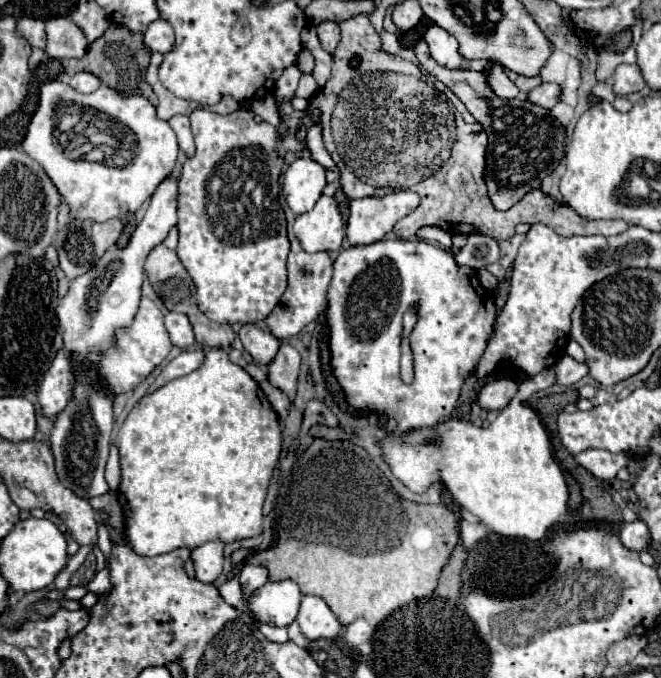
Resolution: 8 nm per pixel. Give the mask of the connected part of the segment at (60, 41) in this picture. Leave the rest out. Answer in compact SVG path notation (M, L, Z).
M51 18L45 22L47 46L45 52L51 58L81 58L87 50L83 32L67 18Z

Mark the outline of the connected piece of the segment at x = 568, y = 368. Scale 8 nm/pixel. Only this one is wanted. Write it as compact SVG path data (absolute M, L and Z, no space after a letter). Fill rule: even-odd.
M567 354L553 368L555 368L557 384L561 384L561 386L571 386L589 374L587 364L579 364L573 358L569 358Z

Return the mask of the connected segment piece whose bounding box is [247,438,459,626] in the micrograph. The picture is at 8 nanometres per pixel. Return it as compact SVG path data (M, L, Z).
M317 438L295 462L293 466L293 474L291 480L287 484L281 486L279 496L277 496L277 506L275 506L275 532L277 532L277 542L273 546L269 546L267 550L255 552L247 558L247 562L251 564L261 564L265 568L269 568L269 580L279 582L279 580L293 580L299 584L301 594L315 594L321 596L327 606L333 610L333 614L339 618L341 624L351 624L355 618L365 618L369 624L379 624L381 620L385 620L391 612L399 610L401 606L409 604L411 600L419 600L419 598L427 598L433 594L433 590L437 588L437 580L439 580L439 572L445 566L447 558L451 556L453 548L459 542L459 530L457 530L457 520L453 516L453 512L449 508L445 508L443 504L435 506L435 504L415 504L409 502L405 498L401 498L387 474L377 466L377 462L367 454L365 448L361 448L359 444L351 442L351 440L323 440Z

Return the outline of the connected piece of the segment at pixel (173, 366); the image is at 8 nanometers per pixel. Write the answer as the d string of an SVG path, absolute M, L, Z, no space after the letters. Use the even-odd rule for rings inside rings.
M185 350L185 352L181 352L177 358L173 358L173 360L161 370L161 374L159 374L159 376L153 380L153 384L149 386L147 394L153 392L155 388L163 386L165 382L173 380L173 378L179 378L179 376L183 376L183 374L189 374L189 372L197 370L197 368L201 366L201 362L203 362L203 350Z

